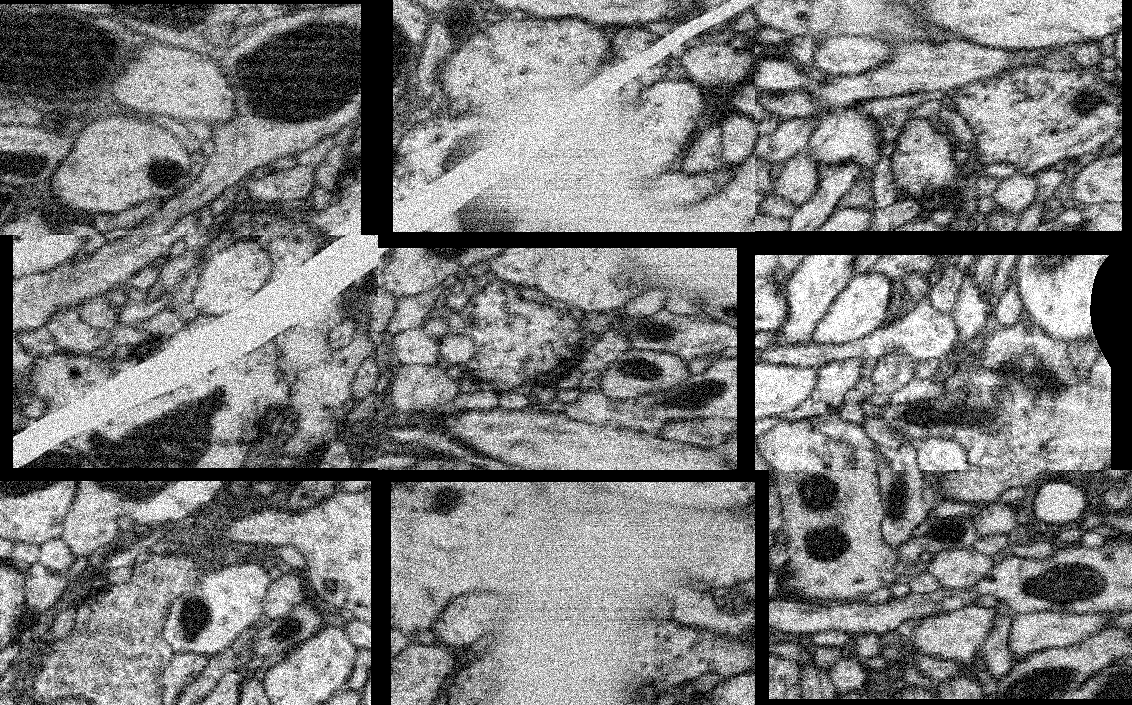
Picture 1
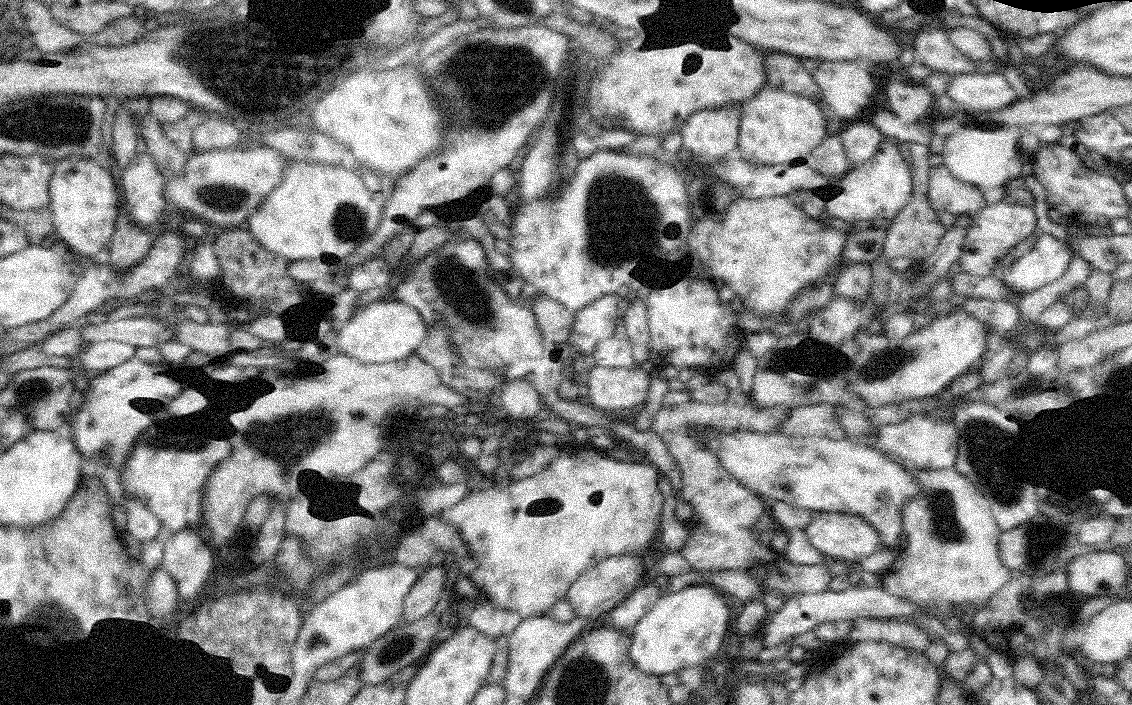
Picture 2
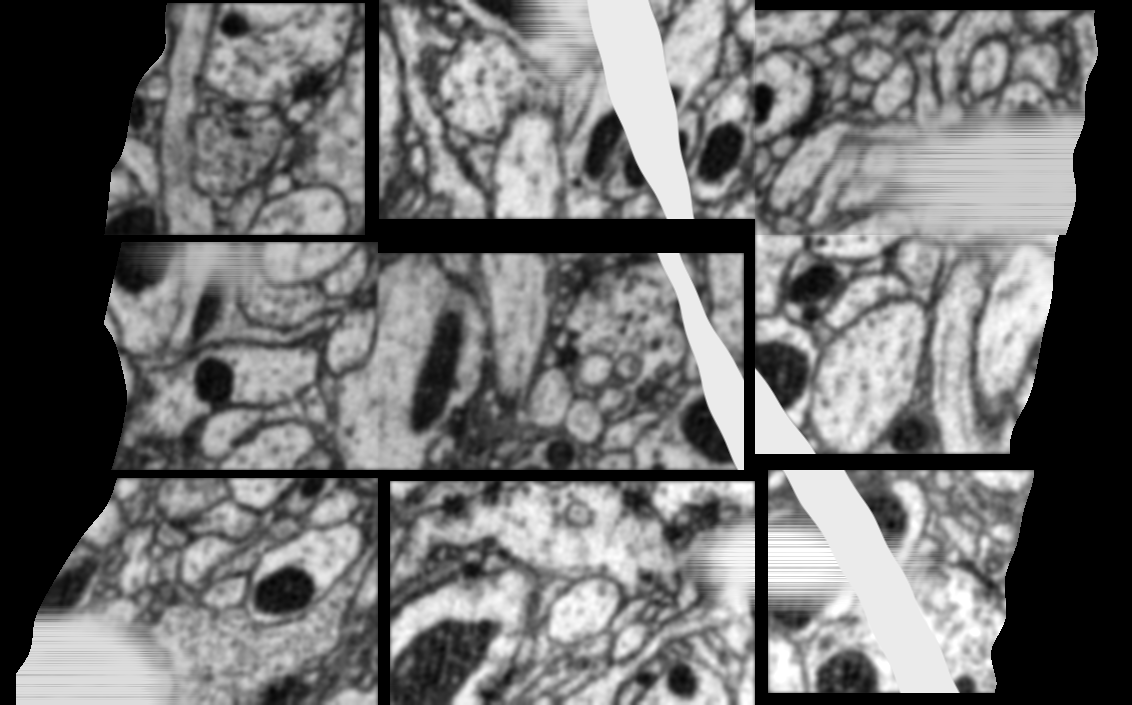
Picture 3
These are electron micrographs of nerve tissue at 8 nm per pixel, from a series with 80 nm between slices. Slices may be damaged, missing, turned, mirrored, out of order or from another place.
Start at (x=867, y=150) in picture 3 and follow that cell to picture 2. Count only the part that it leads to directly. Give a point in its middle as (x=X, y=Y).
(x=860, y=142)

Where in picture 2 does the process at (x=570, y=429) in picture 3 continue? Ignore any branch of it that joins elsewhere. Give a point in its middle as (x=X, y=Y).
(x=611, y=353)

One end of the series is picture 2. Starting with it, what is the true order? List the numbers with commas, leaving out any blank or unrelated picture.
2, 1, 3

